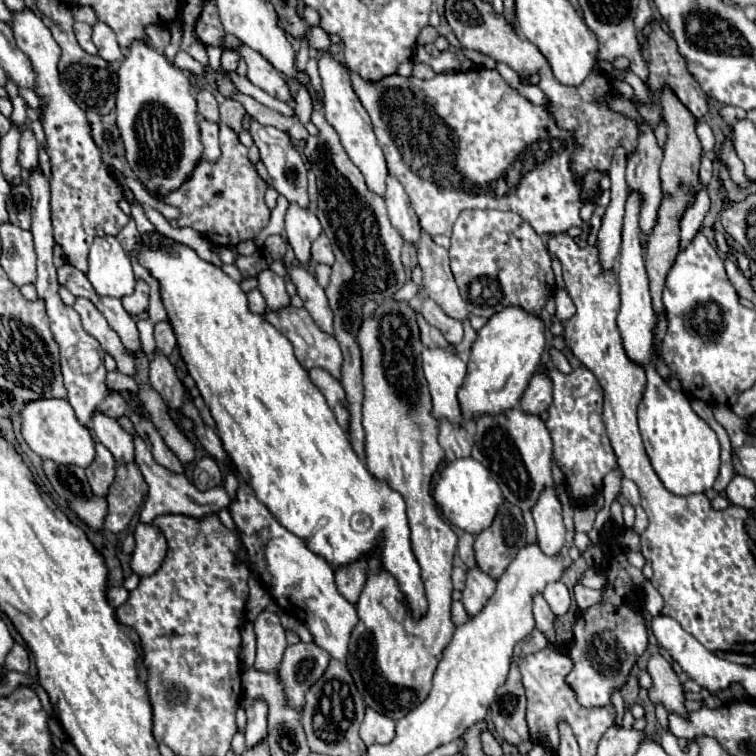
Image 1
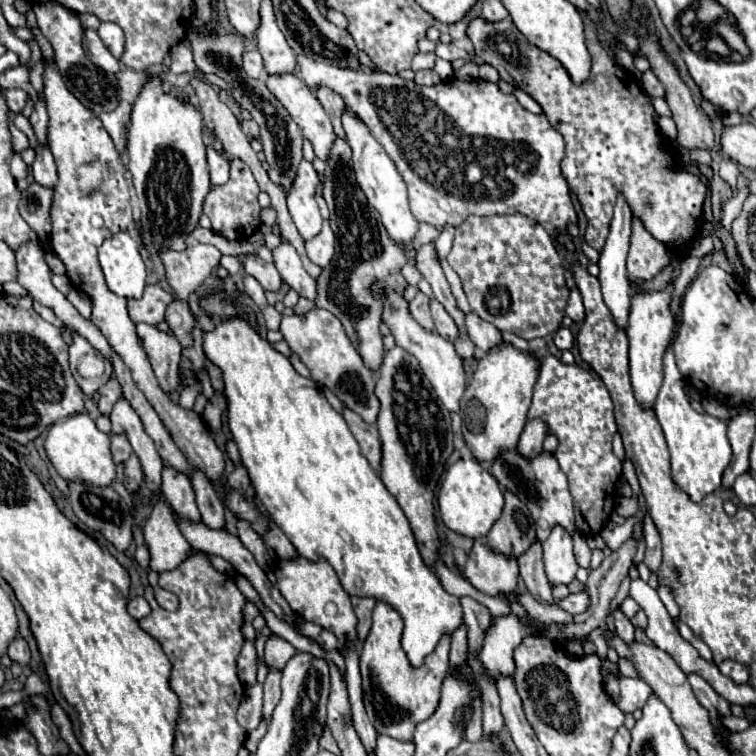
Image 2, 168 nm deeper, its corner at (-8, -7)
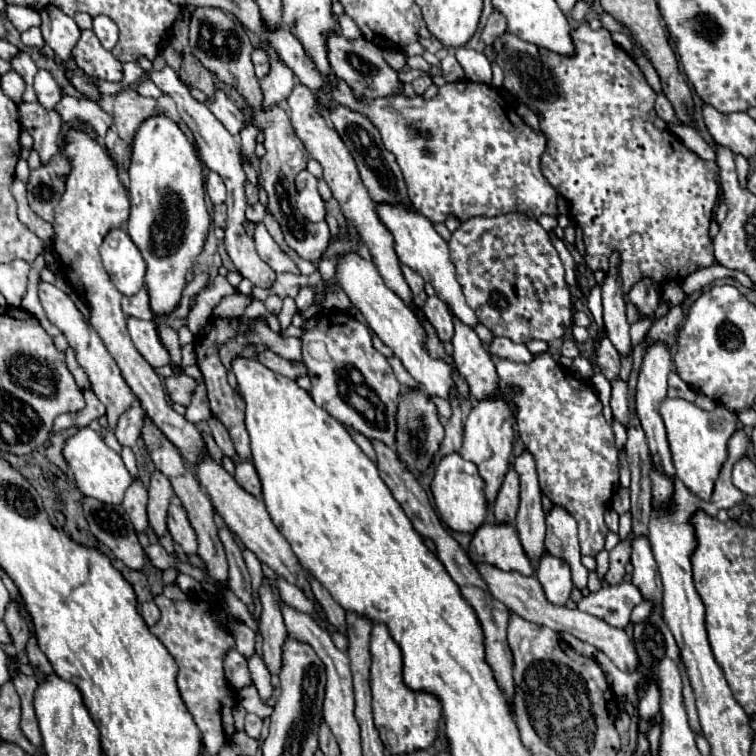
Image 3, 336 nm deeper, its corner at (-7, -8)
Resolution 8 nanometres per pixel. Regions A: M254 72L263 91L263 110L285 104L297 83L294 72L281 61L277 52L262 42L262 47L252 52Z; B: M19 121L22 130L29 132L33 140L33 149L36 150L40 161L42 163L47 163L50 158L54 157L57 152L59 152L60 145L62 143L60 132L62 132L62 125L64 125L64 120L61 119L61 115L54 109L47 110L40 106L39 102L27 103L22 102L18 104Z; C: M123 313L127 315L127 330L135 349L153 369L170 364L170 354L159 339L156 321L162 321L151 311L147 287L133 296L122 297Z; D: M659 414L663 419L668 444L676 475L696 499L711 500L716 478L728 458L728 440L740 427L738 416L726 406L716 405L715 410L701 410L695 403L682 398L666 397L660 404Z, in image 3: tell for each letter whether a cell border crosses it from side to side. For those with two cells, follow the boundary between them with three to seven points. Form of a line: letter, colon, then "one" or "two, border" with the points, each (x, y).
A: two, border (262, 46), (262, 49), (269, 58), (269, 71), (259, 79)
B: one
C: two, border (127, 317), (130, 315), (155, 321)
D: one

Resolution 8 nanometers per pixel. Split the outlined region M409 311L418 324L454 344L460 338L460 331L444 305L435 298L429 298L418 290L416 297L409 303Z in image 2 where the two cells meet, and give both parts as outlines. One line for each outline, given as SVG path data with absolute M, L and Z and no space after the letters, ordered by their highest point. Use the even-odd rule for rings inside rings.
M418 290L416 297L409 303L409 311L412 318L414 318L423 329L427 329L430 333L437 334L437 329L431 315L430 302L431 298Z
M431 298L430 309L437 334L446 339L446 341L450 341L452 344L456 343L458 338L460 338L460 331L454 319L452 319L452 316L447 313L447 309L444 309L444 305L439 303L437 299Z

